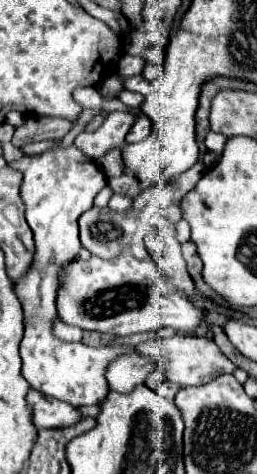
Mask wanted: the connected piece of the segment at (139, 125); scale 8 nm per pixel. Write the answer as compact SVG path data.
M140 115L140 117L136 119L136 127L132 129L132 133L128 133L128 135L126 135L126 141L128 141L128 143L134 143L134 141L144 139L144 135L148 135L148 133L150 133L150 127L152 127L150 119L148 119L148 117L144 117L144 115Z

